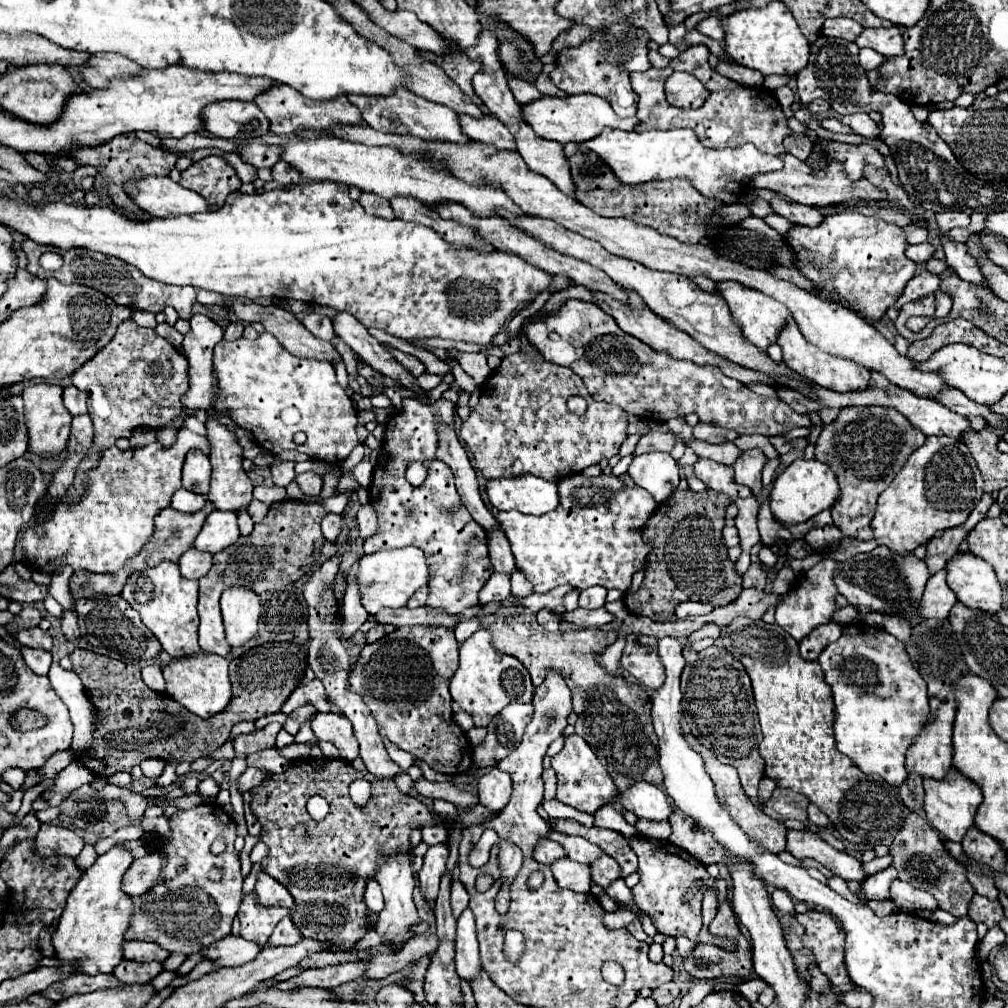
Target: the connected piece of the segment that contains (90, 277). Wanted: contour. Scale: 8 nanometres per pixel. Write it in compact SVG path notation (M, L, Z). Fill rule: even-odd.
M27 240L23 244L23 252L29 258L27 270L37 278L57 278L61 284L83 284L83 286L95 288L95 290L103 292L105 296L109 296L119 306L127 306L131 310L145 310L145 312L157 314L157 312L163 312L165 306L173 306L177 310L179 318L189 320L193 316L191 306L195 304L195 296L197 296L195 288L191 288L191 286L171 286L171 284L163 284L163 282L145 278L135 266L129 266L129 264L117 260L117 258L109 258L109 256L103 256L103 254L97 254L97 252L85 250L85 248L65 250L65 254L59 254L63 258L61 270L49 272L49 270L43 270L39 266L39 256L43 252L51 252L49 246L41 246L41 244L35 244L33 240Z

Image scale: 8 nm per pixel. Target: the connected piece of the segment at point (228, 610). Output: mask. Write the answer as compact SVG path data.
M231 586L221 594L221 612L227 642L243 646L257 634L257 620L261 614L259 594L243 586Z

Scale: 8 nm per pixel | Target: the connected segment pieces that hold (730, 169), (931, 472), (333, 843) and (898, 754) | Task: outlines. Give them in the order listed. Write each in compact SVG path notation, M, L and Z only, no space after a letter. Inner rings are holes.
M675 128L675 130L649 130L649 132L625 132L625 130L603 130L597 138L579 144L581 152L595 152L617 176L621 184L643 184L651 180L669 180L683 178L689 180L697 192L707 198L719 198L729 204L739 194L745 194L747 188L739 188L749 184L755 174L773 172L783 166L783 160L773 154L765 154L757 150L753 144L739 148L723 148L709 150L697 142L693 130Z
M929 436L921 446L921 450L915 450L909 456L909 462L901 468L901 474L897 474L895 482L891 482L891 486L879 496L877 510L871 520L875 540L877 544L887 546L891 552L905 556L913 552L917 546L927 544L937 532L961 526L975 508L975 504L981 500L981 496L983 496L983 476L975 466L969 448L957 438Z
M321 756L295 760L283 774L265 772L265 780L259 786L251 788L251 794L251 812L263 826L261 842L265 842L269 848L267 856L261 860L263 870L277 882L281 882L293 896L295 906L291 910L291 920L299 928L301 936L327 942L331 952L351 950L365 936L369 926L369 908L363 902L363 892L367 880L375 876L379 866L389 856L407 854L411 850L409 832L413 828L441 824L427 806L423 806L413 796L401 794L393 780L377 780L369 772L357 772L351 762L343 758ZM357 778L365 778L371 782L371 800L367 802L367 806L357 806L349 796L349 784ZM315 794L323 796L329 802L329 814L319 822L315 822L305 810L305 802Z
M847 624L843 626L841 638L829 644L821 652L817 662L823 668L825 682L833 690L833 700L837 708L837 718L835 718L837 748L845 756L849 756L853 764L859 766L861 772L879 774L891 786L901 786L903 780L907 778L905 752L911 746L913 738L921 732L929 714L925 680L909 662L905 646L895 636L887 634L883 628L875 628L867 624Z

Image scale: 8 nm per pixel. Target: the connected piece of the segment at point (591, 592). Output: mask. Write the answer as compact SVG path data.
M591 586L589 590L581 592L581 596L579 596L579 608L587 608L587 610L603 608L605 596L607 596L607 590L603 586Z

